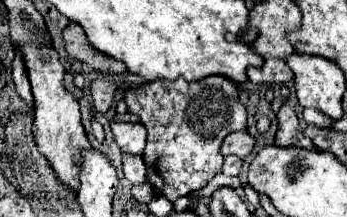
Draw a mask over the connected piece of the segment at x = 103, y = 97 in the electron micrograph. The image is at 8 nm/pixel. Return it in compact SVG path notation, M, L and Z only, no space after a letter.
M95 79L91 85L95 109L101 113L107 111L115 101L115 91L117 91L117 85L111 79Z

